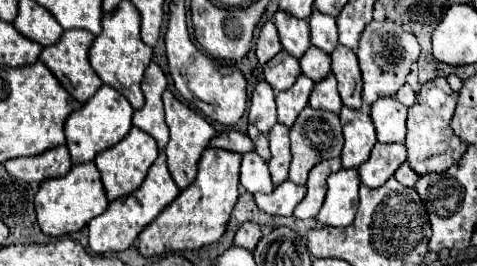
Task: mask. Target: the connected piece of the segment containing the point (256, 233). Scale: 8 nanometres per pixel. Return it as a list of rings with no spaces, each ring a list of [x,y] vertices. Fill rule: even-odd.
[[[244,222],[244,226],[240,226],[240,230],[236,232],[234,244],[240,248],[246,248],[246,250],[254,250],[260,238],[262,238],[260,226],[256,226],[254,222]]]

